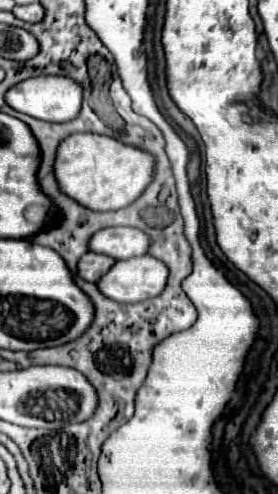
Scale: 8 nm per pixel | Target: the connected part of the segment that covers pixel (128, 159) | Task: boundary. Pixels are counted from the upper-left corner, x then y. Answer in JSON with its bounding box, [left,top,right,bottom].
[55,134,155,210]

